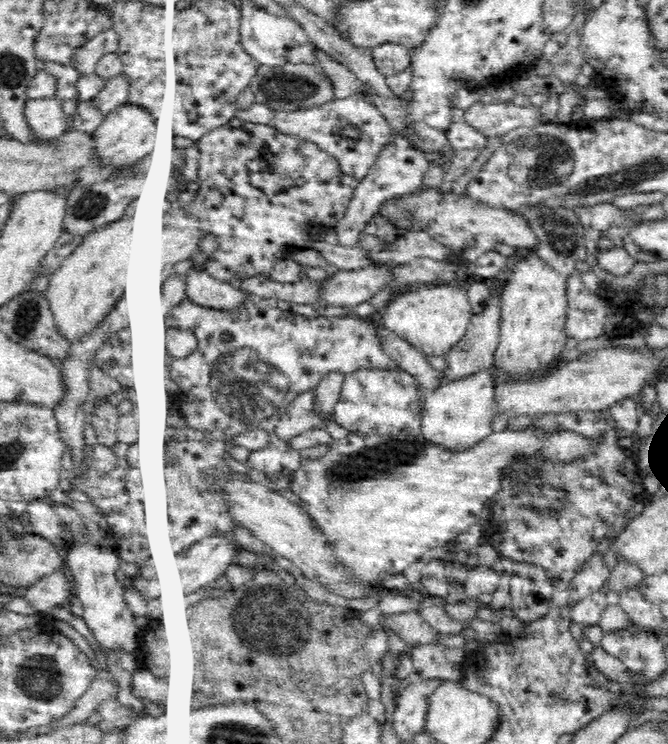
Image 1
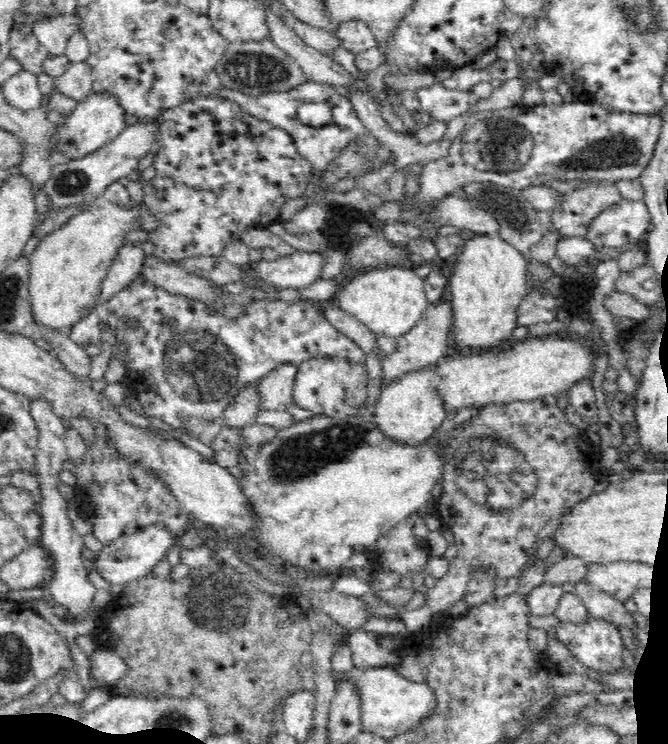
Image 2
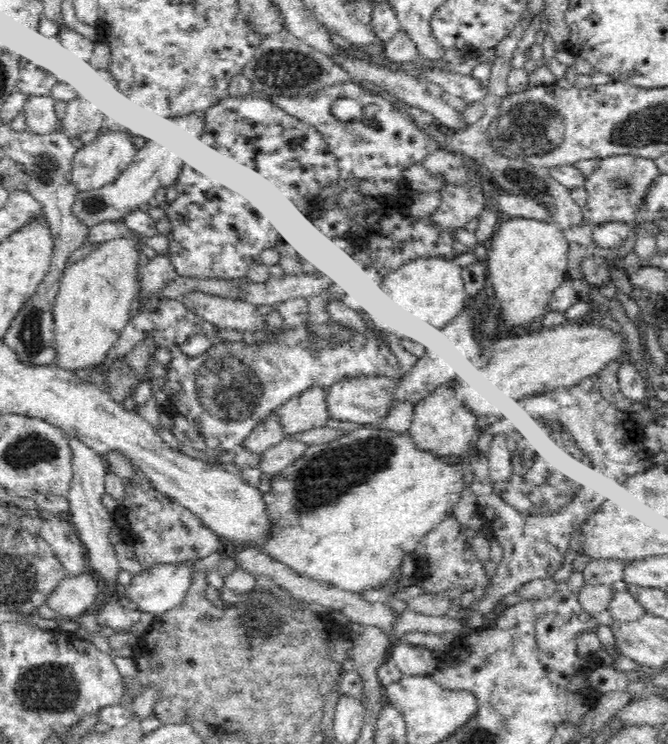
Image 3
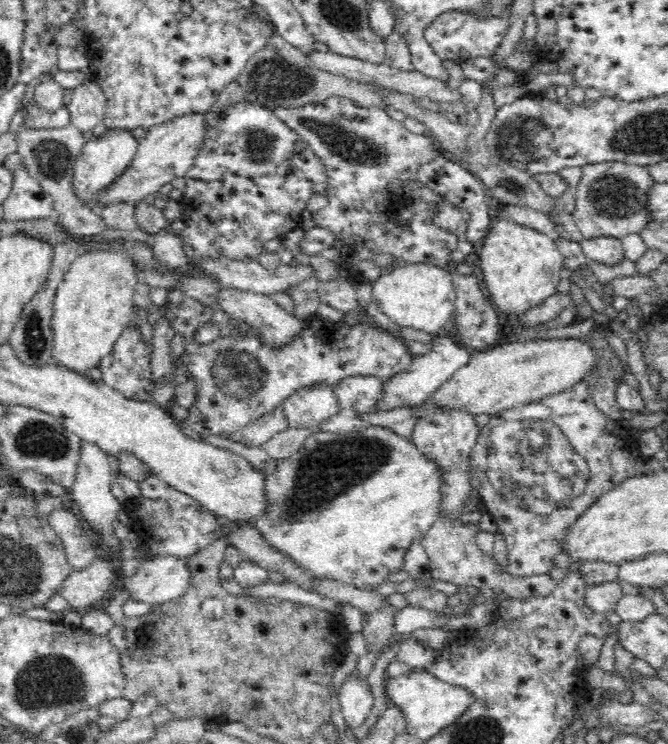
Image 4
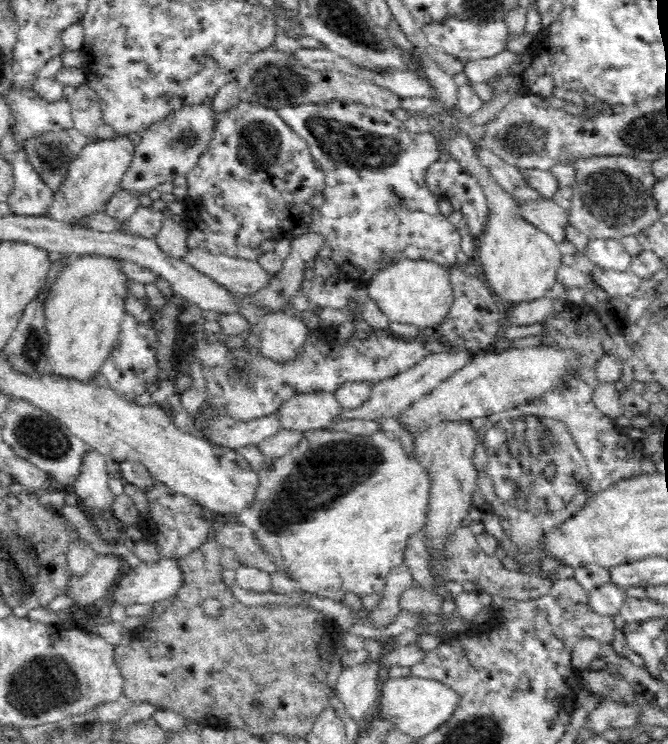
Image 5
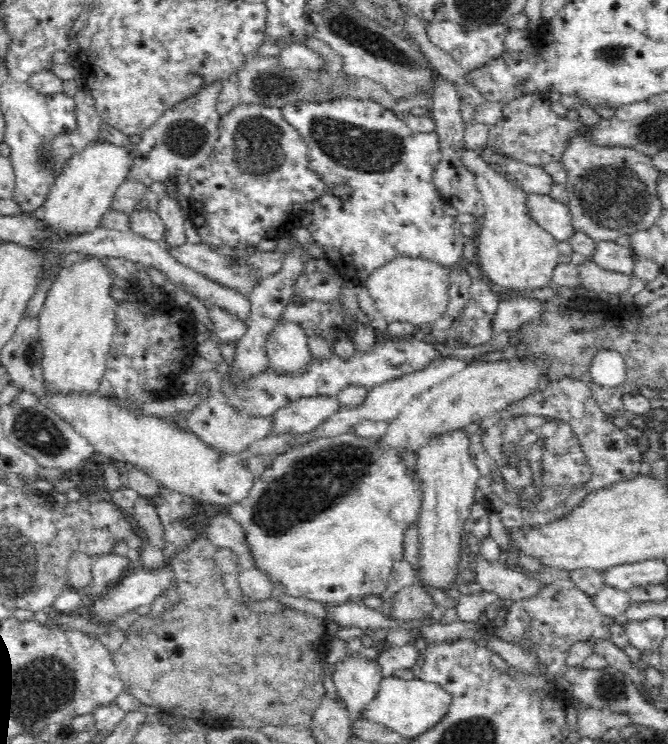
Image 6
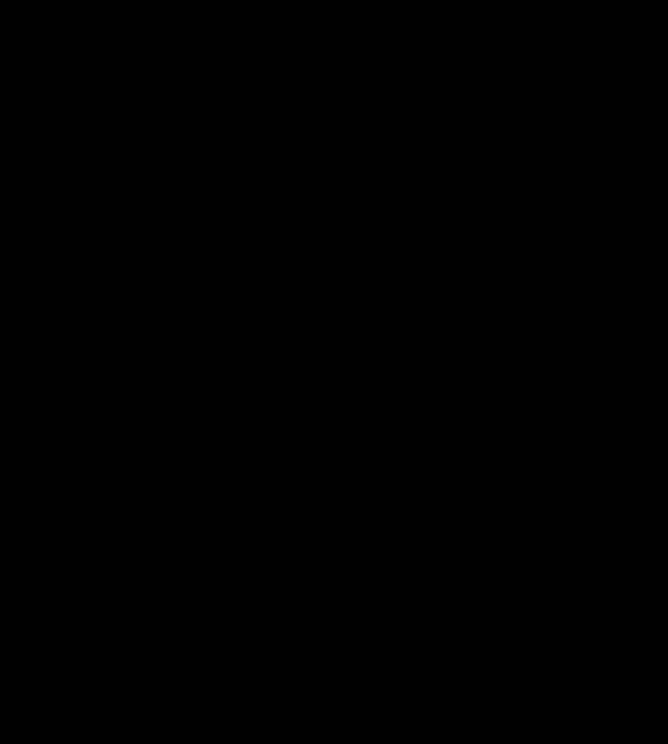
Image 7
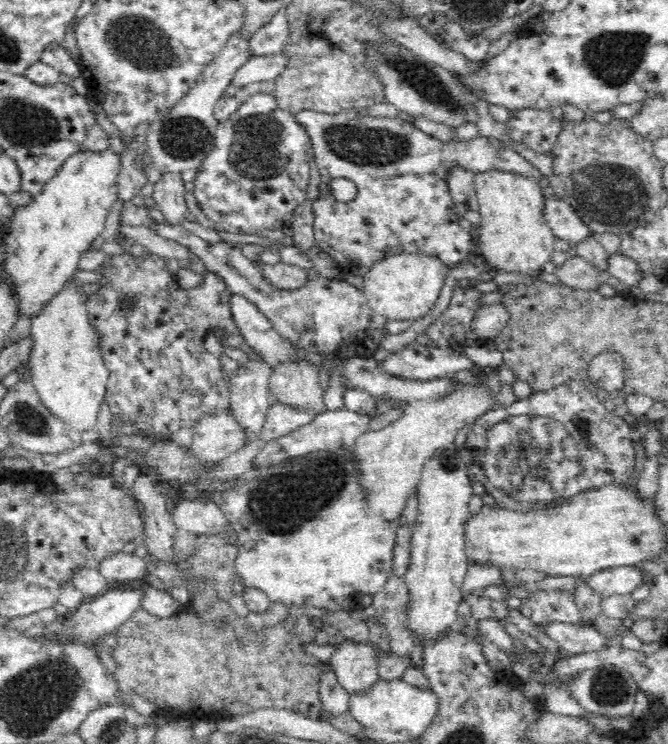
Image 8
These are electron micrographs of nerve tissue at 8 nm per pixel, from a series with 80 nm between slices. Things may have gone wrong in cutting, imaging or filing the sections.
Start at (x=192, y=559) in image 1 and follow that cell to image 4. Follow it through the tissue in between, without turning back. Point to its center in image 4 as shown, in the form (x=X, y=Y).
(x=157, y=581)

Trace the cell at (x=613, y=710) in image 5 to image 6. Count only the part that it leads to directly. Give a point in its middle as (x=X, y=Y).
(x=592, y=724)

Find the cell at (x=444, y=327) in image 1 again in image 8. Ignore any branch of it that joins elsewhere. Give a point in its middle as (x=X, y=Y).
(x=406, y=286)

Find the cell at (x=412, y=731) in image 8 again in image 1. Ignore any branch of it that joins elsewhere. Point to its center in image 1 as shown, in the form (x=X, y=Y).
(x=457, y=721)

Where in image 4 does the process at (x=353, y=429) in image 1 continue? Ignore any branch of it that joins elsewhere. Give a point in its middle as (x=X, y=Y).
(x=357, y=395)

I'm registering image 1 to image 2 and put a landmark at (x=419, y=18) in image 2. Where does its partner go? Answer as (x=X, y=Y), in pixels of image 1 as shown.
(x=455, y=33)

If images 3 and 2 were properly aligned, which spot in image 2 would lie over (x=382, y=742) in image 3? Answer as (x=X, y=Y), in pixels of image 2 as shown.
(x=332, y=730)

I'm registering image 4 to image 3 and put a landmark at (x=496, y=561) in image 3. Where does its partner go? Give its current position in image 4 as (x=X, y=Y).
(x=499, y=556)

